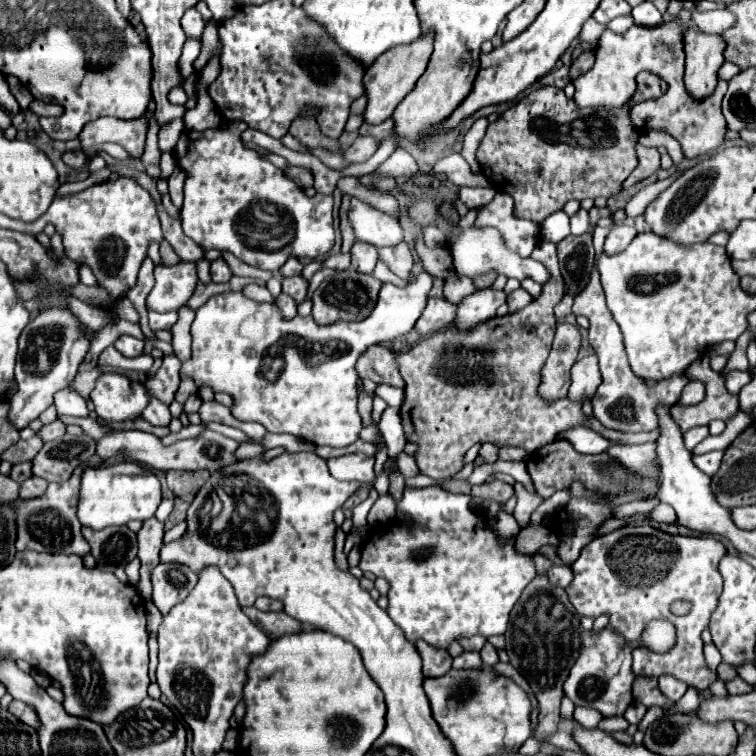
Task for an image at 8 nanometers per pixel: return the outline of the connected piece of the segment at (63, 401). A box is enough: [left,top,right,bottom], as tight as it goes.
[54,388,88,416]

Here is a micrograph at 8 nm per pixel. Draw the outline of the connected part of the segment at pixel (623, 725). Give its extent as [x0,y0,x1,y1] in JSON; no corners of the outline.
[598,716,628,732]

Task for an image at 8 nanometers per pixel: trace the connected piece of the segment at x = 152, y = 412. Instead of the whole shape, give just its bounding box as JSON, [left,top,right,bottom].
[142,394,170,426]

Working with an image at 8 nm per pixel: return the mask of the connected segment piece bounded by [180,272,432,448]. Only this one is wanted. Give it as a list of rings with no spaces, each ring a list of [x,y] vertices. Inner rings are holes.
[[[420,274],[414,282],[410,282],[408,286],[400,288],[400,286],[394,286],[394,284],[384,284],[382,290],[380,290],[380,296],[378,296],[378,302],[376,302],[376,308],[372,310],[372,314],[362,320],[362,322],[336,322],[336,324],[328,324],[328,326],[320,326],[312,320],[312,316],[294,316],[292,320],[284,320],[280,316],[280,310],[274,306],[274,304],[264,304],[264,302],[254,302],[254,300],[248,300],[242,292],[224,292],[224,294],[216,294],[212,296],[202,308],[196,310],[196,318],[192,322],[192,358],[188,362],[182,364],[182,378],[184,376],[190,376],[194,378],[194,382],[198,386],[202,384],[208,384],[214,388],[214,392],[226,392],[232,396],[234,404],[232,404],[232,416],[240,422],[258,422],[262,424],[268,432],[286,432],[286,434],[292,434],[296,438],[302,438],[306,442],[312,442],[316,446],[334,446],[334,448],[342,448],[342,446],[348,446],[352,442],[358,440],[358,434],[362,430],[362,418],[356,410],[356,400],[358,400],[358,374],[356,374],[356,360],[358,356],[368,348],[368,346],[374,346],[374,344],[380,344],[380,342],[388,342],[388,340],[394,340],[402,334],[408,334],[416,320],[420,318],[424,306],[426,306],[426,300],[428,300],[428,292],[432,288],[432,276],[430,274]]]

